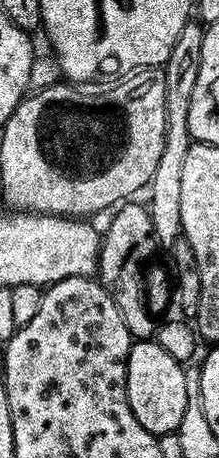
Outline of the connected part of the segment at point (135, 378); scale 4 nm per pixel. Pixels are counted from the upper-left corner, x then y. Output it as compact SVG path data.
M135 340L126 360L126 401L132 407L132 415L136 415L140 427L155 435L177 433L180 419L184 419L184 407L188 407L183 362L172 359L172 355L168 355L157 340Z

